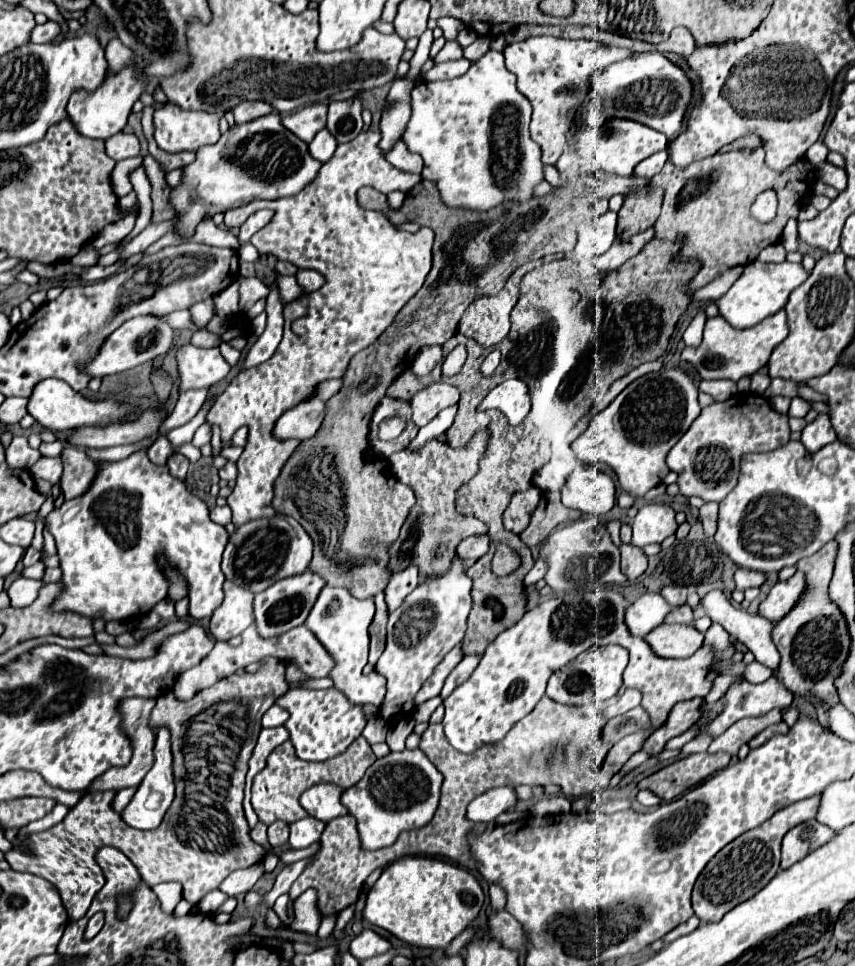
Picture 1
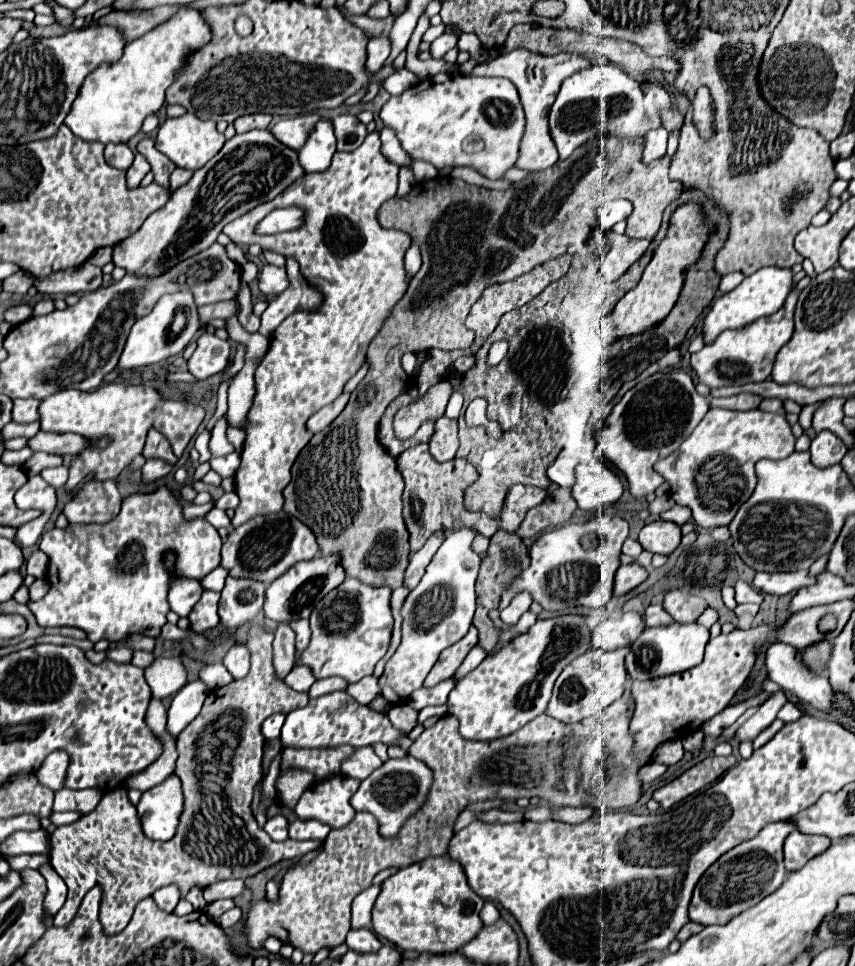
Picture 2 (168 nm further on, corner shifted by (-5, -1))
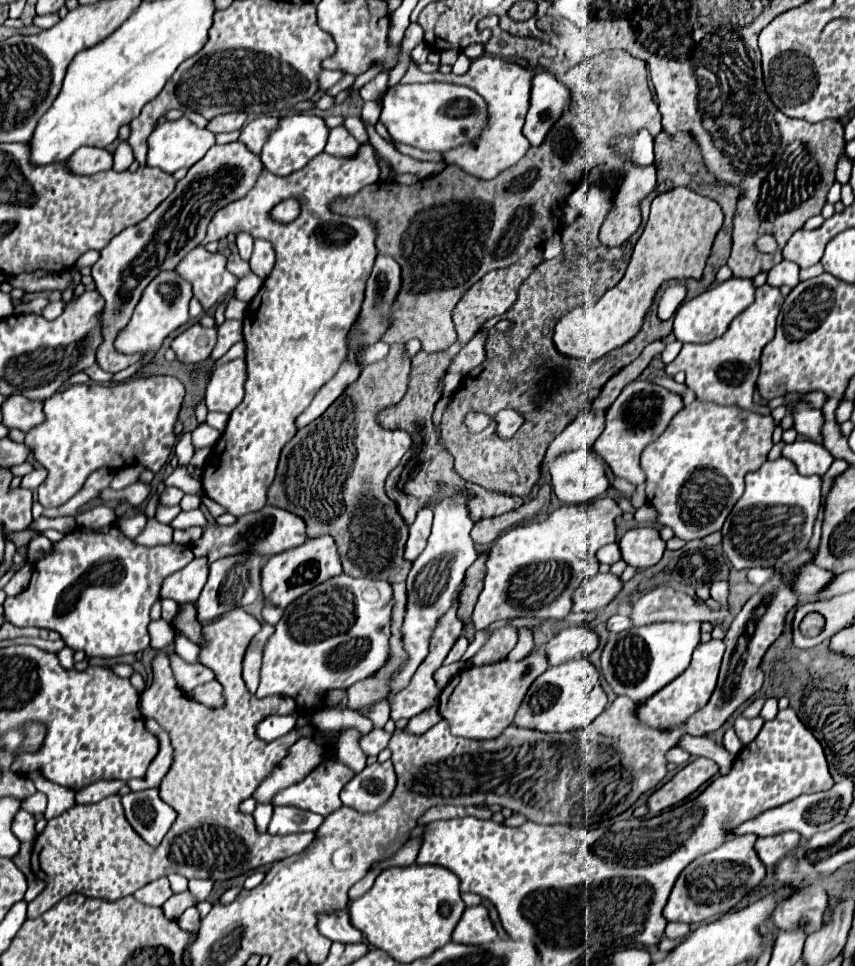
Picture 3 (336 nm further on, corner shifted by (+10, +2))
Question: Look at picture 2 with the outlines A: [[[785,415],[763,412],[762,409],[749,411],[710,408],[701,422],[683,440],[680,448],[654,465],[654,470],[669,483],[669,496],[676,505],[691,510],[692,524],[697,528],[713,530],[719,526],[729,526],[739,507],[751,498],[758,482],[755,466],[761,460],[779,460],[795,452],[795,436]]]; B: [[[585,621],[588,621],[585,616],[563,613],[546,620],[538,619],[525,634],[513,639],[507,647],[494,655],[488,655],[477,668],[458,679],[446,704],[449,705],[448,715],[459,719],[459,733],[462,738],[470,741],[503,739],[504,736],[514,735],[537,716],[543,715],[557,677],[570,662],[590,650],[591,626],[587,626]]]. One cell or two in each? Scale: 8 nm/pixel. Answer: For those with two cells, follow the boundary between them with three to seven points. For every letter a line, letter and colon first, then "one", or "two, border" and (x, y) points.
A: one
B: one

